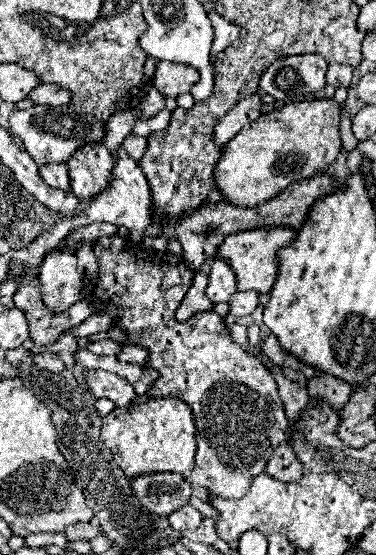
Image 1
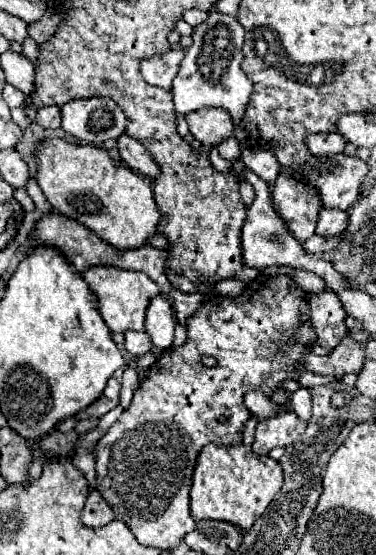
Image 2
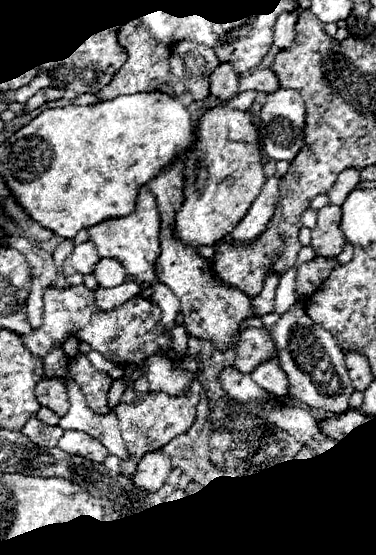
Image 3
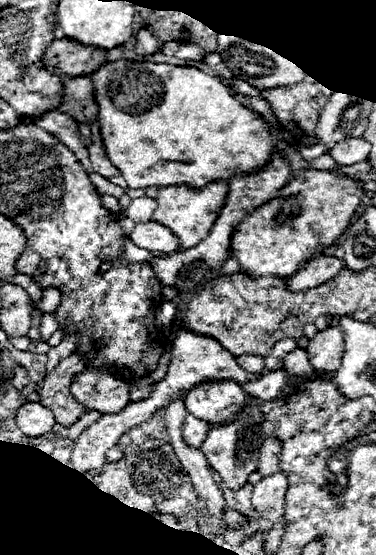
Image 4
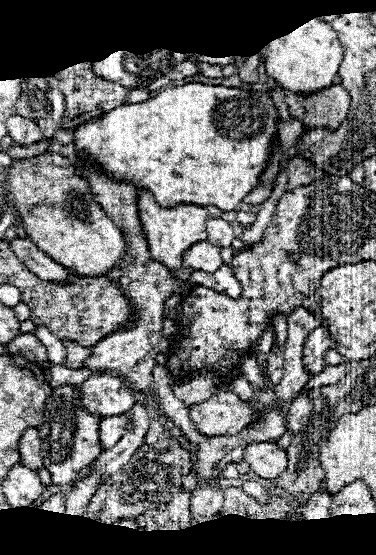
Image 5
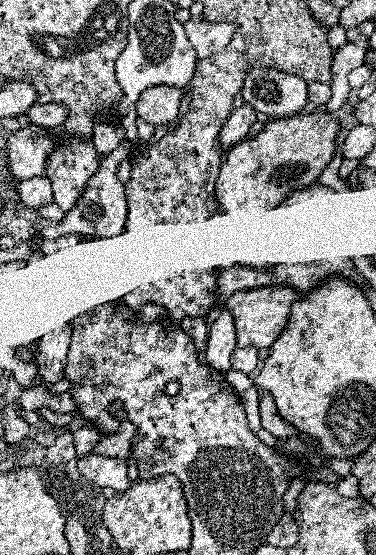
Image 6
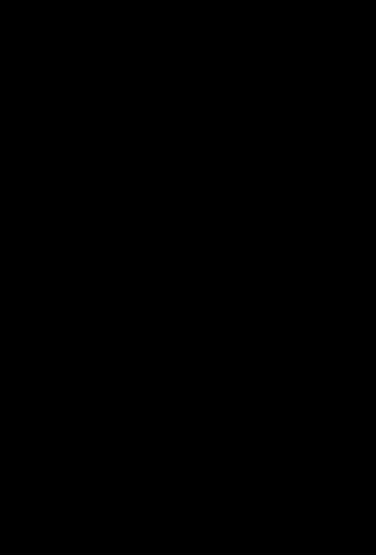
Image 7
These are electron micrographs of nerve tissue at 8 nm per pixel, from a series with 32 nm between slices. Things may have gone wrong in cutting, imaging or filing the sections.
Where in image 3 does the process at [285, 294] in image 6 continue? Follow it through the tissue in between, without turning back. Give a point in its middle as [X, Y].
[132, 240]

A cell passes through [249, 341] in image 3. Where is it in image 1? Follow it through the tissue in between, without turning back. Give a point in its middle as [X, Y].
[89, 171]

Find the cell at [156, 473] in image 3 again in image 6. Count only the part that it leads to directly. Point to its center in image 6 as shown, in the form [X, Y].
[13, 429]

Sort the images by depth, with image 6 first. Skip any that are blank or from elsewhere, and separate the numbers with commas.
6, 2, 4, 1, 5, 3

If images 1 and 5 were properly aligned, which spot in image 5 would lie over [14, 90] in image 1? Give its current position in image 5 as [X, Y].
[31, 481]

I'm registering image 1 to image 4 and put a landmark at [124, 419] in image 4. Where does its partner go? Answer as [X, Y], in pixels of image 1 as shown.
[41, 246]

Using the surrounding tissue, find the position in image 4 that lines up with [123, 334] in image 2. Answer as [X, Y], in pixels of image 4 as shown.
[156, 198]

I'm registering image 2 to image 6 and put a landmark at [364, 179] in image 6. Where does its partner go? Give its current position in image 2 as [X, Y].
[4, 210]

